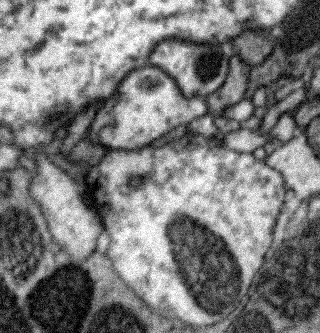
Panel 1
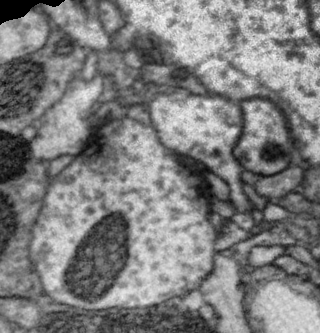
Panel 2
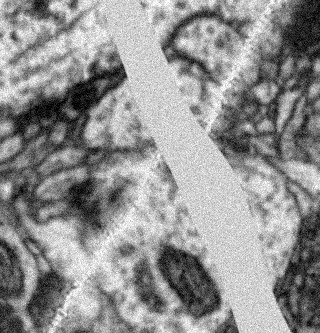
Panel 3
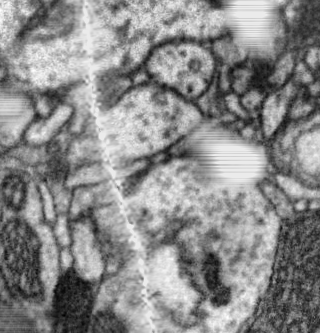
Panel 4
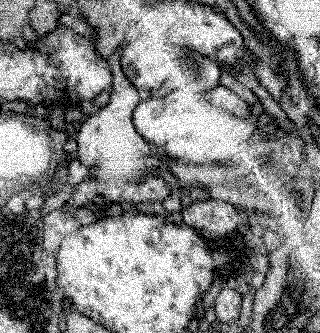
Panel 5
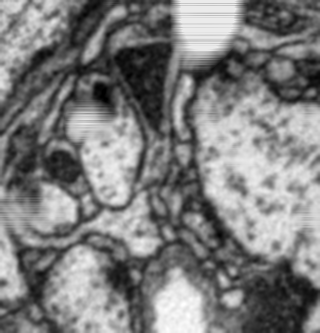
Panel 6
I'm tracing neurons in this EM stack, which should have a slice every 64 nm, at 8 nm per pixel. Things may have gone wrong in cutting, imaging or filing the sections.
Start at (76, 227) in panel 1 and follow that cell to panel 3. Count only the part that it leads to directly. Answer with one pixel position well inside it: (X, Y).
(55, 237)

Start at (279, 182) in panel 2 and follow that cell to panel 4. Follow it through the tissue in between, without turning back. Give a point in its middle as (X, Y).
(233, 49)

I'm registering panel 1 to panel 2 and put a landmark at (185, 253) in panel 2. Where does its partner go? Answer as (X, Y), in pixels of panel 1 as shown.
(246, 189)

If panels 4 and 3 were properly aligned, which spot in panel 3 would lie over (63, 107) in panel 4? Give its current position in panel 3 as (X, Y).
(49, 113)

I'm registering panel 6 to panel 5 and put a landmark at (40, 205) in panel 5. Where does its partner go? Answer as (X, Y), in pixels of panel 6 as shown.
(225, 278)

